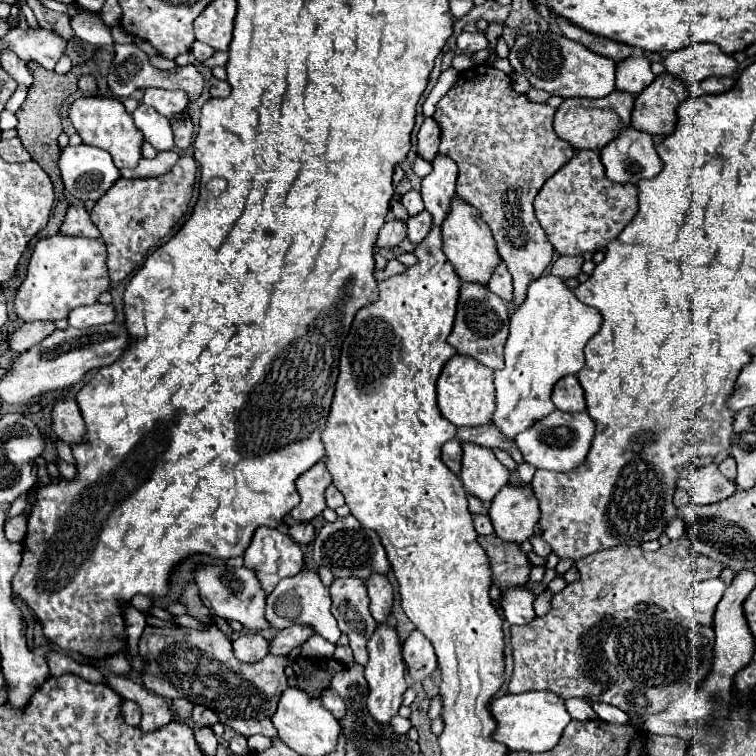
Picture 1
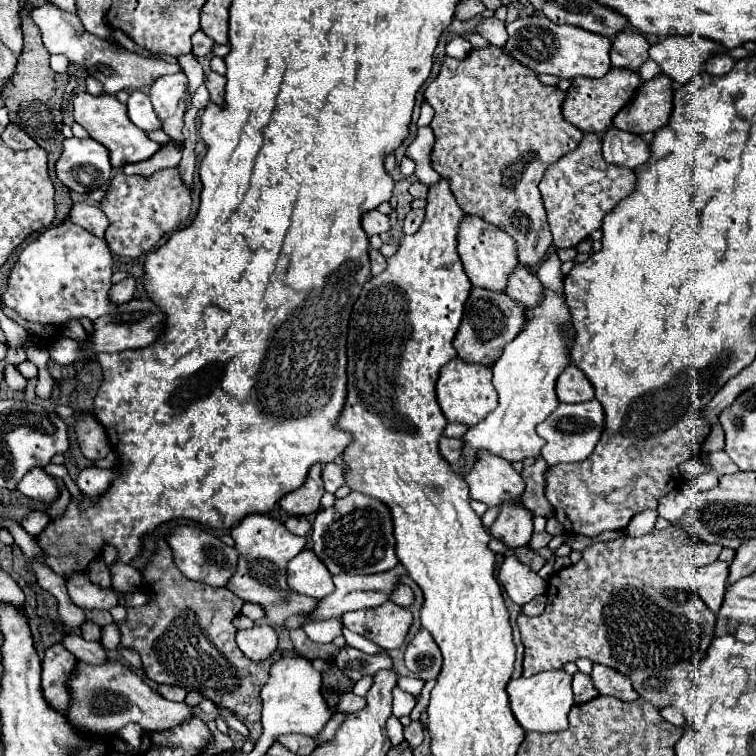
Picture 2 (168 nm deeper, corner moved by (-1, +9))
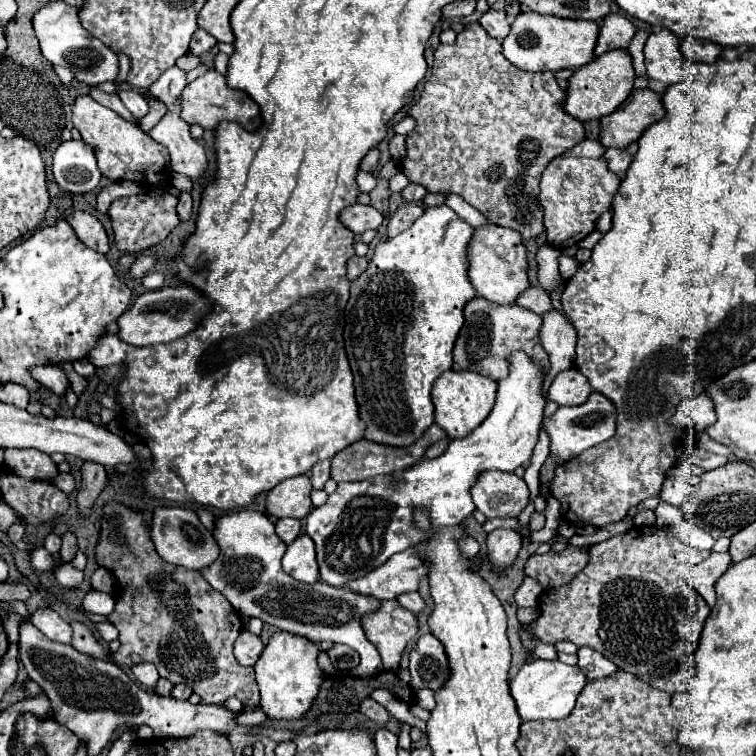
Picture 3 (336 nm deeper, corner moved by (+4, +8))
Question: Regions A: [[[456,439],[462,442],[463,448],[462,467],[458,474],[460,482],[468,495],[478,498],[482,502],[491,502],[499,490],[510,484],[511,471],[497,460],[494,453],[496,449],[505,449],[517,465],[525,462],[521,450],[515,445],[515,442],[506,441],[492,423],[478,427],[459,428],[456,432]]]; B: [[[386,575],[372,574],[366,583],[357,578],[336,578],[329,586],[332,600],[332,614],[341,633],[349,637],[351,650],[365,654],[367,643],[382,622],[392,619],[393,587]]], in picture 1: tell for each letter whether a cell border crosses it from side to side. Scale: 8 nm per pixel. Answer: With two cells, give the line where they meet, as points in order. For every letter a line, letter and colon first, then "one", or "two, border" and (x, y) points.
A: two, border (462, 443), (475, 443), (494, 450)
B: two, border (366, 583), (369, 609), (372, 617), (379, 624)

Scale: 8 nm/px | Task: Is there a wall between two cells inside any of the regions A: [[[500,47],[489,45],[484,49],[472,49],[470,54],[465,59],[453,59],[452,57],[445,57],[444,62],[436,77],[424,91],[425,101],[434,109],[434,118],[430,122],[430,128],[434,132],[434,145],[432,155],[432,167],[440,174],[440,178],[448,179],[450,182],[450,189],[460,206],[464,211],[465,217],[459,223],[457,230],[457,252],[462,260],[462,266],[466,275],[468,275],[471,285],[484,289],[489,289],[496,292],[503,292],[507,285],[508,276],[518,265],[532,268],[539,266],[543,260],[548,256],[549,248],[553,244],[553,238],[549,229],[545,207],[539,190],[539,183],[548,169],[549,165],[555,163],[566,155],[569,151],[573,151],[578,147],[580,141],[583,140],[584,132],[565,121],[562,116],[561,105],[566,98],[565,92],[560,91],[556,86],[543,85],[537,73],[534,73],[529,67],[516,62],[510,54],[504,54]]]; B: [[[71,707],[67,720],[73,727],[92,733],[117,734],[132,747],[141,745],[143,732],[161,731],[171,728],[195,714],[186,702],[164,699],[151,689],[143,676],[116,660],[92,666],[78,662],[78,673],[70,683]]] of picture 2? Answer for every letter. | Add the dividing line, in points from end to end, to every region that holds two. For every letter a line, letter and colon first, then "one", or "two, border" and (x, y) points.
A: two, border (465, 215), (477, 215), (503, 230), (515, 243), (516, 257), (519, 264)
B: two, border (143, 731), (137, 723), (128, 722), (117, 733)

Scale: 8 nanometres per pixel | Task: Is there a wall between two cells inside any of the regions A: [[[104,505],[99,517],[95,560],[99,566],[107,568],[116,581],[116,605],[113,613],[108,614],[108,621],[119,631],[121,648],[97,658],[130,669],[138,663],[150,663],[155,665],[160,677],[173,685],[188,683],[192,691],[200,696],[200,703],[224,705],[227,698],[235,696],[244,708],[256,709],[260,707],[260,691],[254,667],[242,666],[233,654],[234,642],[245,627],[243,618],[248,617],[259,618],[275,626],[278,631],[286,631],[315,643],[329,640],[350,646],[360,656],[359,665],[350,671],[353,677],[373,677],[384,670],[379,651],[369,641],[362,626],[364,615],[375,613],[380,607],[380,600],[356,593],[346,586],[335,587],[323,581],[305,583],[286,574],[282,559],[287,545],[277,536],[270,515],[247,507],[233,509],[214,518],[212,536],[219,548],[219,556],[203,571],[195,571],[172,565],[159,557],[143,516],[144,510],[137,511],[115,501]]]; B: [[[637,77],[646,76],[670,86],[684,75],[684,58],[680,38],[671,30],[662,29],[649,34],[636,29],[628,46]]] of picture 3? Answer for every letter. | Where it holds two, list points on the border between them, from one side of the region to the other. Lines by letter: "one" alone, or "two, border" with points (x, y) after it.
A: two, border (200, 571), (199, 573), (202, 577), (243, 617)
B: two, border (650, 34), (646, 38), (641, 51), (647, 76)

